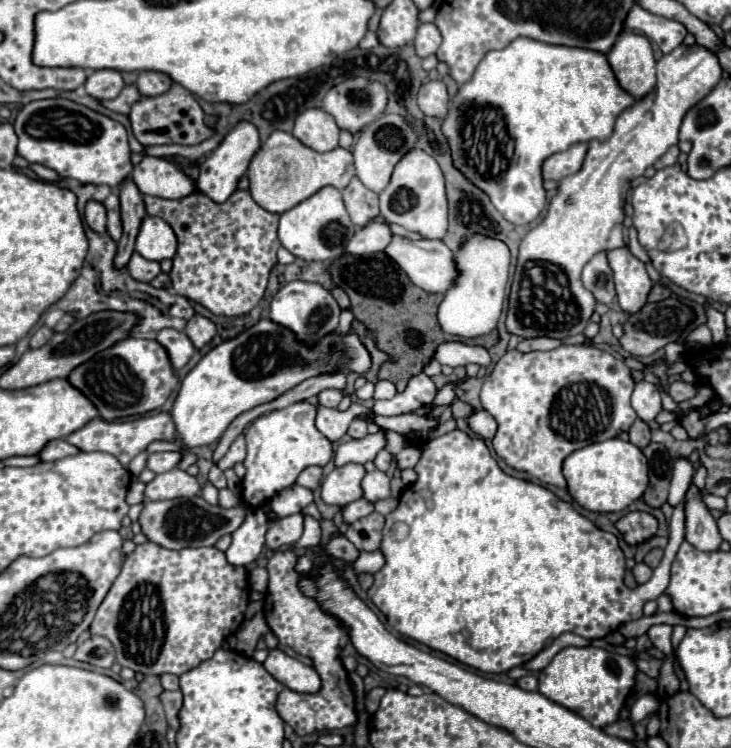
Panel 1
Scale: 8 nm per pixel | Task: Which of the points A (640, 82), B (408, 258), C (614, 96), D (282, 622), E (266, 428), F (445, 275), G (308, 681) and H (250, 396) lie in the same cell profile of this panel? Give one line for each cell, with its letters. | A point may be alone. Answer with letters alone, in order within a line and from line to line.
A
B F
C
D
E
G
H

